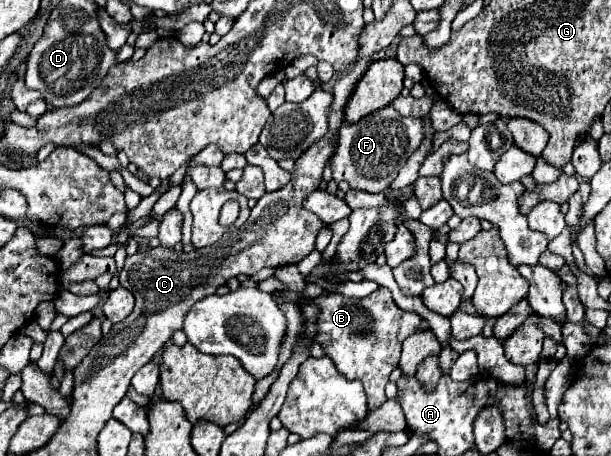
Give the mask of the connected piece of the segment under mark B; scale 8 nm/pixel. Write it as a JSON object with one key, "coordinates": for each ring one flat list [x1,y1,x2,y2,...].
{"coordinates":[[380,288,366,298,346,298,342,294,330,294,318,298,320,318,316,342,324,348,326,356,336,368,350,380,360,380,368,398,368,412,376,410,384,400,384,386,390,372,398,366,402,342,418,330,422,318,414,312,400,310,388,288]]}

